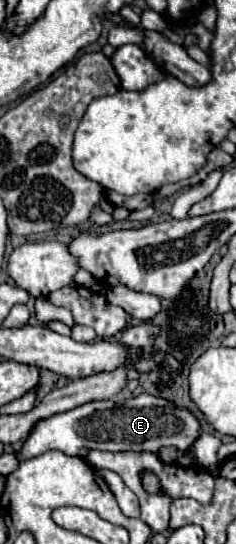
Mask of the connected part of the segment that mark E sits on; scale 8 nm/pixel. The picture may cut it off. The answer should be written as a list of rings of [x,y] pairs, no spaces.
[[[141,393],[135,399],[119,401],[91,401],[81,407],[75,407],[65,413],[51,415],[33,425],[33,431],[23,441],[17,451],[17,459],[33,459],[45,451],[61,451],[73,457],[87,457],[91,449],[101,451],[151,451],[157,453],[165,445],[175,445],[179,449],[189,449],[195,439],[201,435],[197,419],[187,411],[175,407],[167,399],[159,399],[147,393]]]

